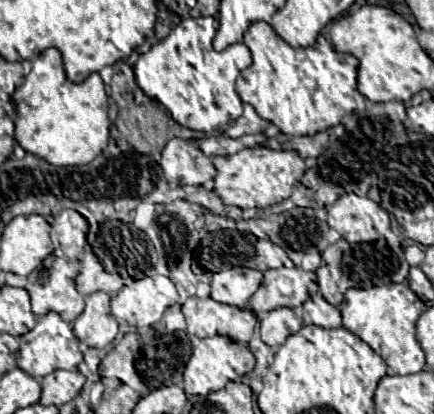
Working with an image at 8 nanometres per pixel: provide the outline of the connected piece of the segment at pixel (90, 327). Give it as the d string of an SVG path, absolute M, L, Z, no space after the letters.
M102 291L88 295L84 313L74 321L74 335L88 347L106 347L116 333L118 323L110 313L110 295Z

